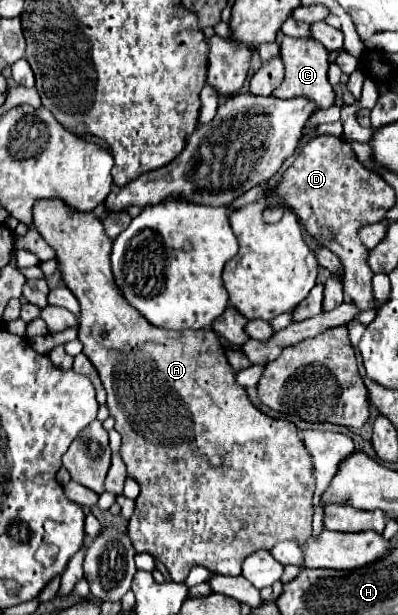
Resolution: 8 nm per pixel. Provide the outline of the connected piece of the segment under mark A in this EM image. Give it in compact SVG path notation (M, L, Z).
M38 200L32 208L32 216L34 216L34 228L40 232L40 236L46 240L46 244L50 244L56 250L56 258L60 262L60 272L62 278L66 282L66 286L74 292L74 296L78 298L82 312L80 312L80 332L78 332L78 340L84 346L84 354L90 358L90 362L94 364L94 368L100 374L100 380L106 388L108 394L108 408L110 408L110 416L116 420L116 430L122 436L122 460L128 468L128 476L134 478L140 484L140 496L136 498L136 508L134 514L128 522L126 534L134 546L136 552L148 552L150 556L154 556L156 560L160 560L174 582L182 582L192 566L204 566L210 572L216 574L228 574L228 576L238 576L240 574L240 566L244 562L246 556L250 556L252 552L260 550L260 548L272 548L276 542L280 540L294 540L294 542L306 542L312 534L312 494L314 494L314 466L312 466L312 458L308 454L308 450L304 448L302 440L298 438L298 430L292 422L288 420L274 420L266 414L262 414L246 396L246 390L240 388L234 380L234 370L230 368L226 356L224 356L224 348L218 340L218 336L206 328L206 330L182 330L182 332L174 332L174 330L162 330L156 328L152 324L148 324L130 304L126 304L126 300L122 298L122 294L118 292L116 284L114 284L114 276L110 272L110 248L112 242L110 238L104 234L104 226L100 222L100 218L96 218L92 212L80 212L74 210L70 206L66 206L62 200Z

